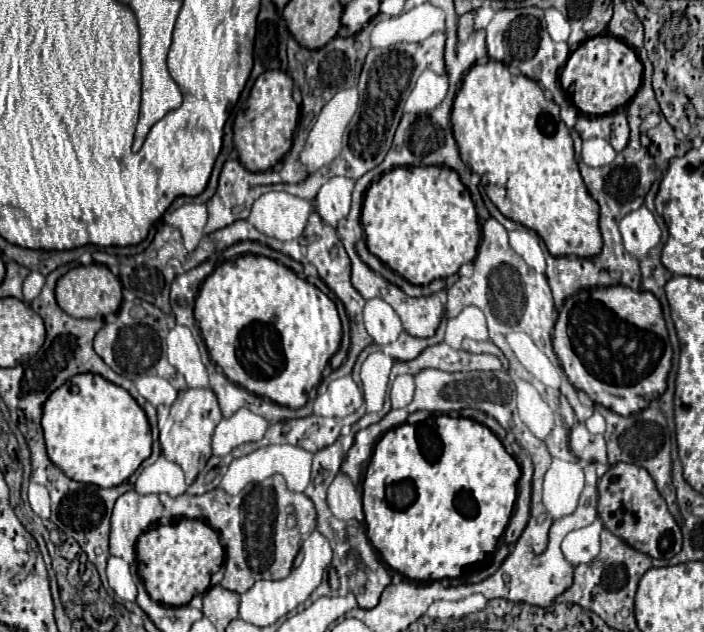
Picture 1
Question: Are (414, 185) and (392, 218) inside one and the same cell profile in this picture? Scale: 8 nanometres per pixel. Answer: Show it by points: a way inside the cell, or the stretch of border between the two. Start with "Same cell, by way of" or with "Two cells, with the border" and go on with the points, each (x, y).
Same cell, by way of (401, 199)

